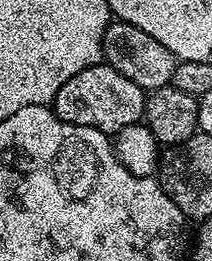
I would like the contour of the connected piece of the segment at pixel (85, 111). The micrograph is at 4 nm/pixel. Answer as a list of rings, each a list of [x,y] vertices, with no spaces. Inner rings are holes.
[[[102,63],[89,65],[79,75],[71,75],[51,102],[51,108],[59,119],[83,127],[95,127],[100,133],[116,135],[128,124],[140,122],[145,115],[146,90],[141,89],[115,67]]]

